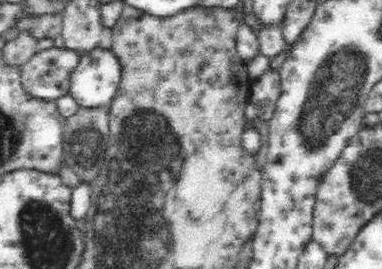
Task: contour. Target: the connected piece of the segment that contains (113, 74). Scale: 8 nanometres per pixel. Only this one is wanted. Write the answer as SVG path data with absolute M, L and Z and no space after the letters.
M94 48L79 57L69 95L82 107L110 106L122 79L122 64L111 49Z

